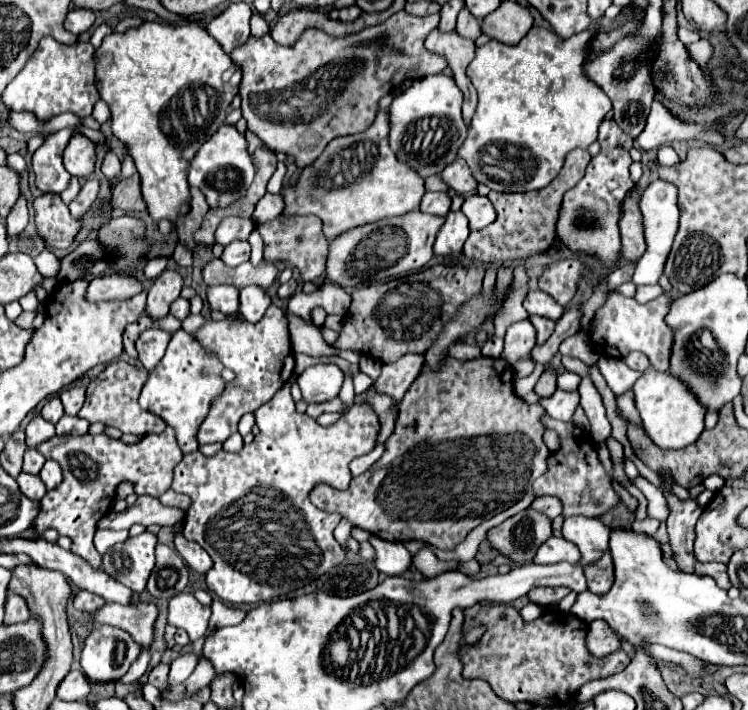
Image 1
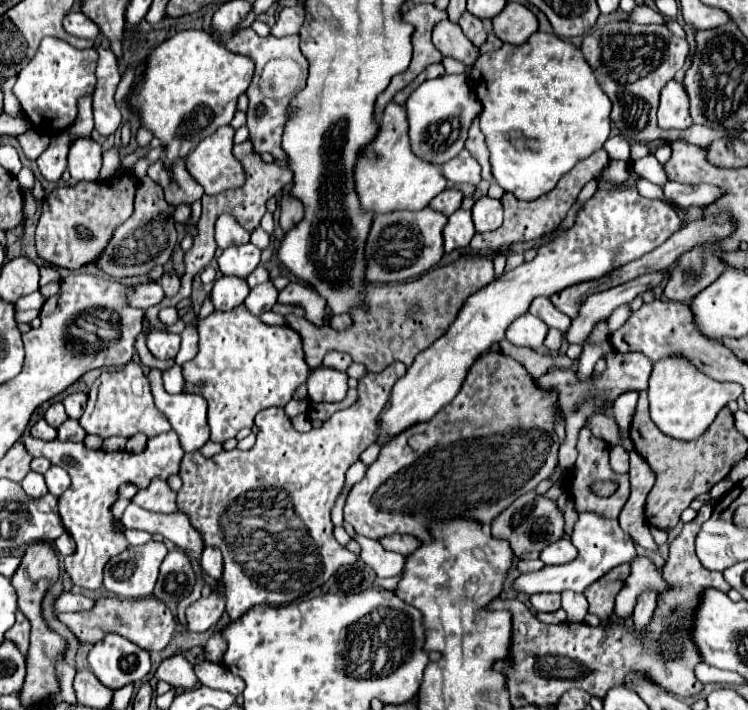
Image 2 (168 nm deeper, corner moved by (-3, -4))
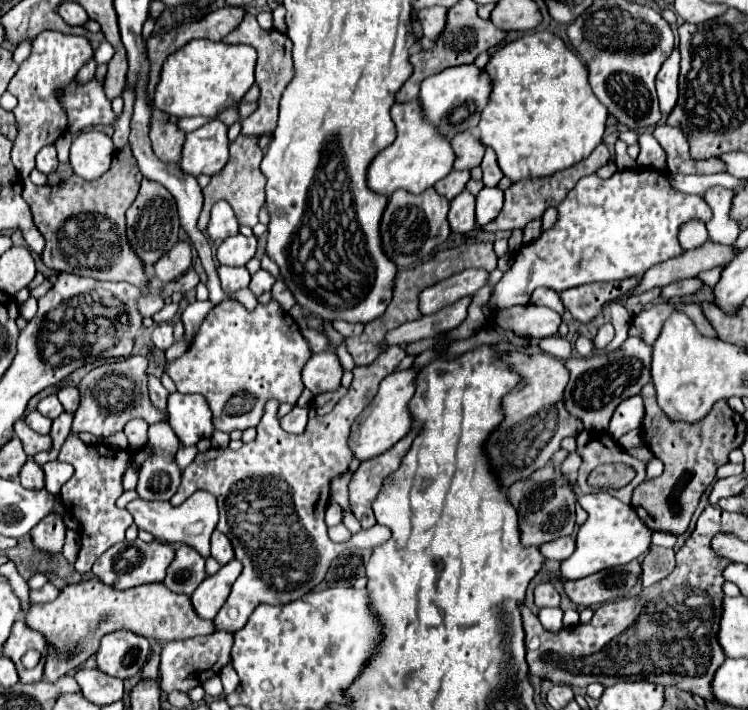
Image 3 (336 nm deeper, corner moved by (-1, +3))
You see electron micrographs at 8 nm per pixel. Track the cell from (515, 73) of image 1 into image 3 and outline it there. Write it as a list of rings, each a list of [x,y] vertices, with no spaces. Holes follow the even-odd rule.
[[[534,32],[508,42],[490,54],[484,70],[492,80],[492,92],[478,128],[512,182],[566,170],[602,142],[608,110],[588,84],[588,68],[560,36]]]

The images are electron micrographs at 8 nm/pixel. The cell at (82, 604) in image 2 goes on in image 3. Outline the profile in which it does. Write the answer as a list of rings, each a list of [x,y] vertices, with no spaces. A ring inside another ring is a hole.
[[[46,584],[42,586],[40,590],[30,590],[30,602],[32,604],[38,604],[38,602],[52,602],[56,600],[56,596],[60,594],[60,590],[54,586],[54,584]]]

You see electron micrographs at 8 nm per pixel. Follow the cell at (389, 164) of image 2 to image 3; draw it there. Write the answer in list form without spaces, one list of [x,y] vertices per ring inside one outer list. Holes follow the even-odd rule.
[[[416,100],[402,104],[396,102],[390,108],[390,114],[396,124],[398,136],[390,146],[380,150],[378,156],[372,160],[372,164],[368,166],[368,174],[366,174],[368,188],[382,196],[390,196],[400,188],[412,194],[422,194],[424,190],[432,188],[438,180],[450,174],[454,152],[450,148],[450,142],[444,136],[438,136],[438,132],[434,132],[434,128],[430,128],[426,120],[422,120]]]

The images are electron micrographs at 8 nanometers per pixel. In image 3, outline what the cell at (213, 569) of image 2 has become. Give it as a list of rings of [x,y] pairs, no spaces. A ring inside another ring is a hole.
[[[214,532],[212,534],[212,540],[210,540],[210,550],[212,550],[212,558],[220,564],[220,566],[224,566],[224,564],[228,564],[230,560],[234,560],[234,552],[232,552],[232,548],[230,548],[230,540],[226,540],[226,536],[222,534],[222,532]]]

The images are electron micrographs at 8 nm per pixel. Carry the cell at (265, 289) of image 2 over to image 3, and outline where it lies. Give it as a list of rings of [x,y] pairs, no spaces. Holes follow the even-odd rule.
[[[258,270],[258,272],[252,276],[248,288],[252,290],[254,296],[260,296],[260,294],[264,294],[264,292],[270,292],[272,286],[274,286],[274,282],[276,282],[276,278],[274,278],[272,274],[268,274],[266,270]]]

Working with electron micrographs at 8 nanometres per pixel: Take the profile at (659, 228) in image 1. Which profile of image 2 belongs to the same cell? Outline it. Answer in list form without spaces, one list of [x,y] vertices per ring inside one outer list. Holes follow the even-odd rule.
[[[668,181],[662,189],[664,195],[680,207],[706,207],[722,195],[722,191],[716,185],[708,185],[708,183],[684,185],[684,183]]]

